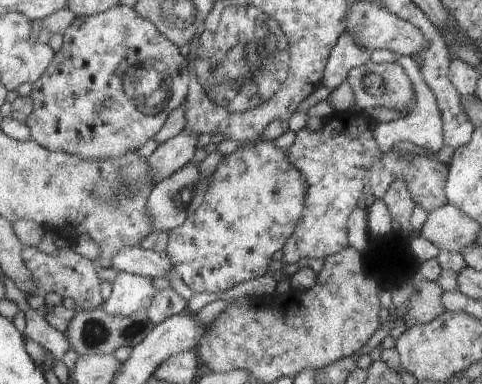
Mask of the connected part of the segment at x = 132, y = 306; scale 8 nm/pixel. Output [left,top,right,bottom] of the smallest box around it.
[101,272,157,317]

